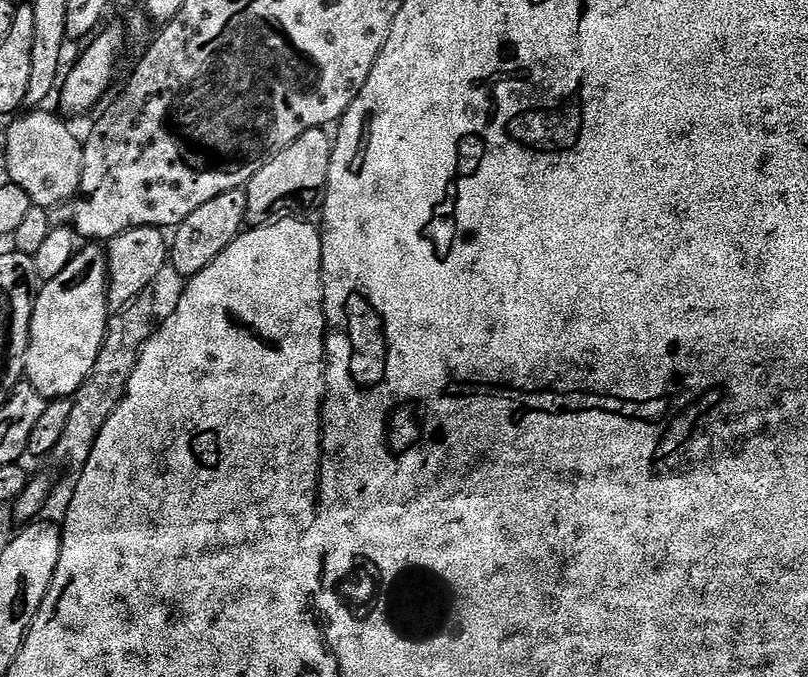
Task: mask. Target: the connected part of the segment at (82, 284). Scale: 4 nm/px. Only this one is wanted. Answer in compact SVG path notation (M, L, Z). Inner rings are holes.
M88 242L70 258L62 274L46 281L37 291L32 305L32 321L28 335L28 349L24 359L26 383L34 386L38 394L51 402L69 399L86 382L90 373L97 371L98 354L102 350L104 335L108 333L108 253L99 243Z

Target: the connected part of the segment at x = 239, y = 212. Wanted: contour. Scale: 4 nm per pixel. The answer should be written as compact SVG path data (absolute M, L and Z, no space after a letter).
M238 188L218 194L218 198L210 198L210 202L198 206L198 210L194 210L186 222L176 227L171 237L171 271L176 271L183 278L191 278L206 270L206 266L210 266L210 262L214 262L214 258L218 258L218 254L222 254L222 250L226 250L226 246L233 244L245 231L247 218L248 194Z

